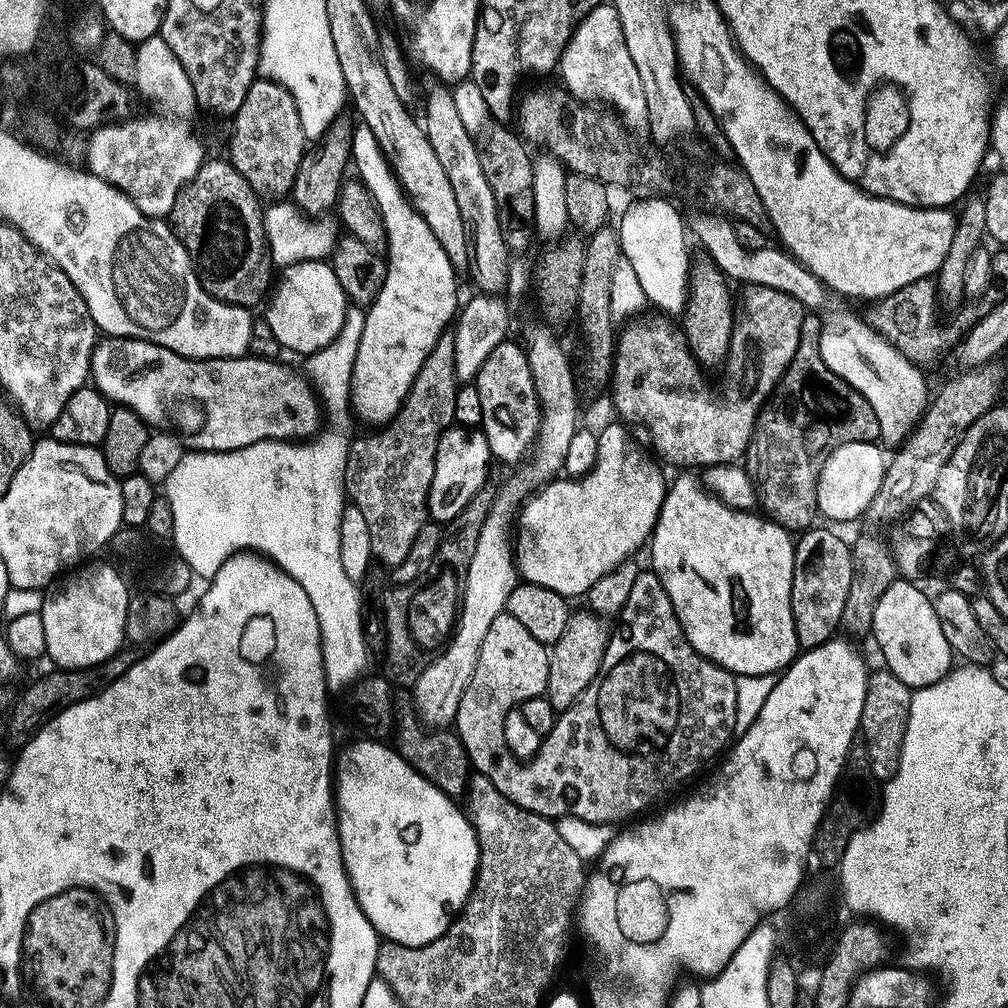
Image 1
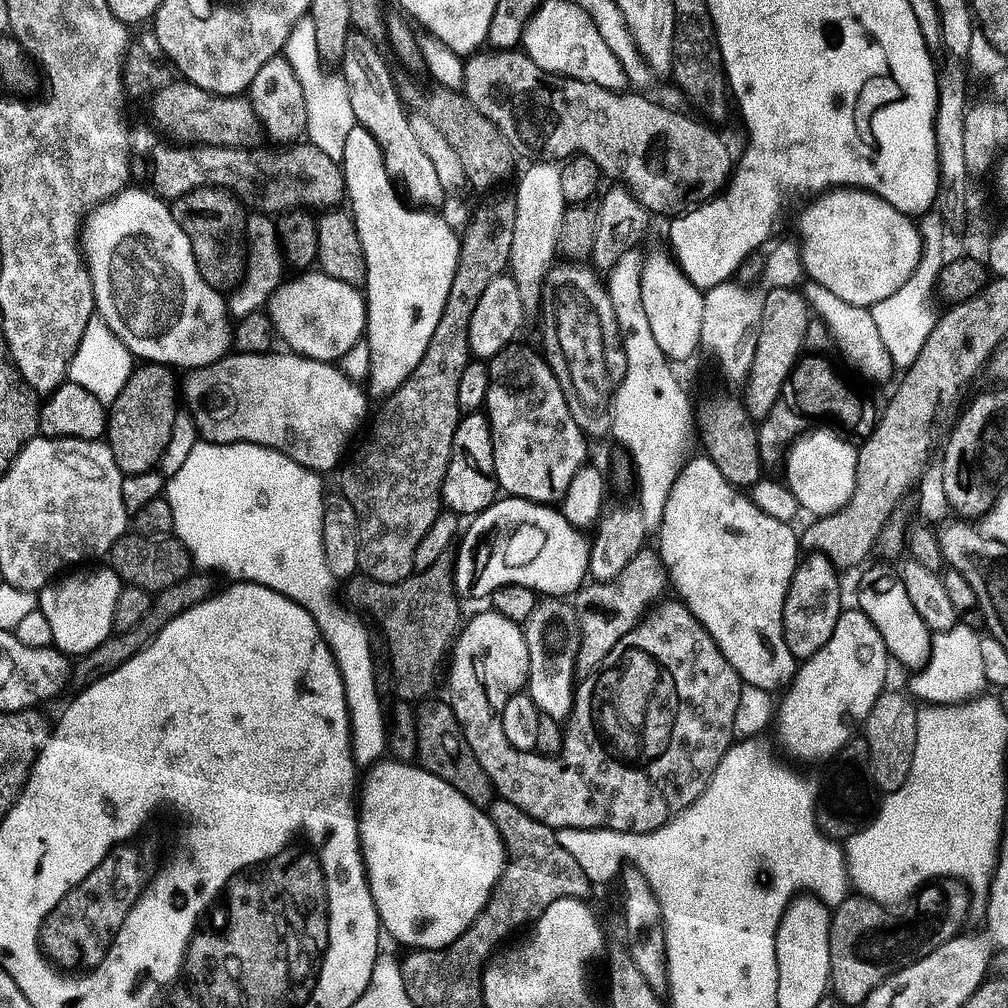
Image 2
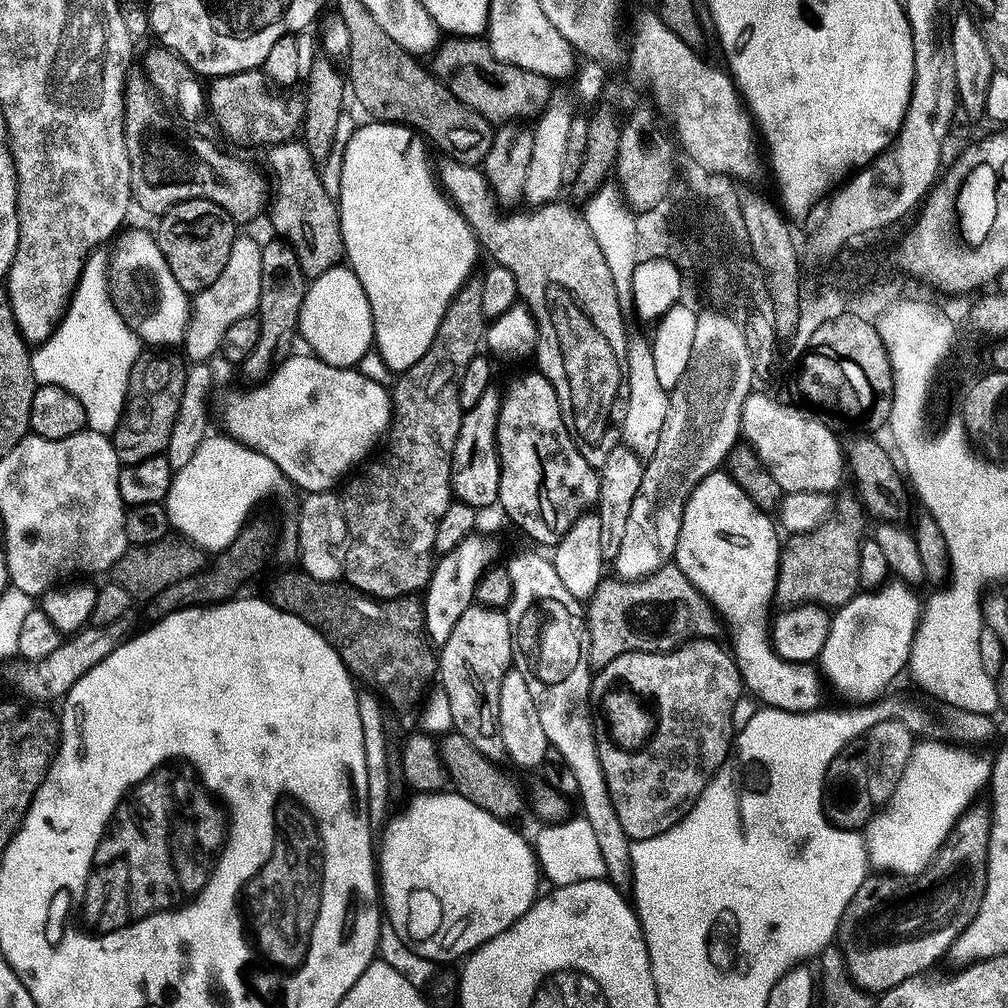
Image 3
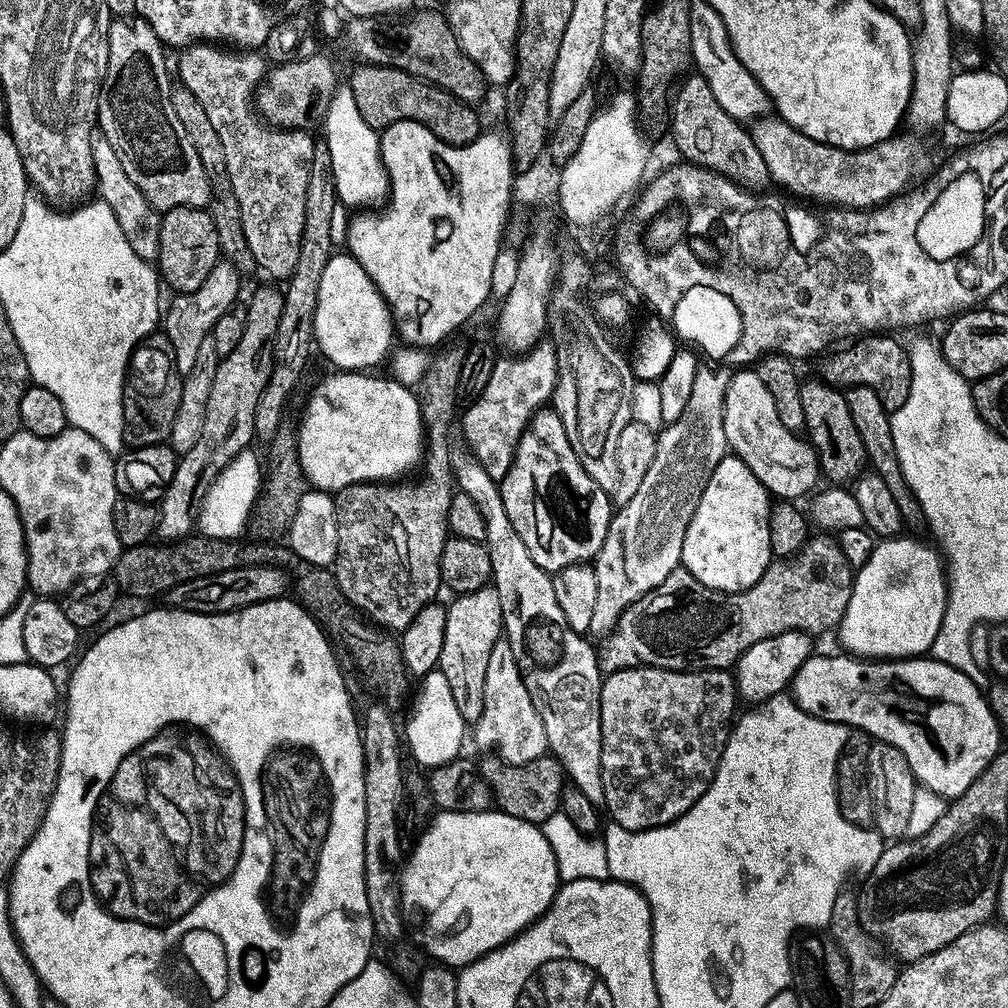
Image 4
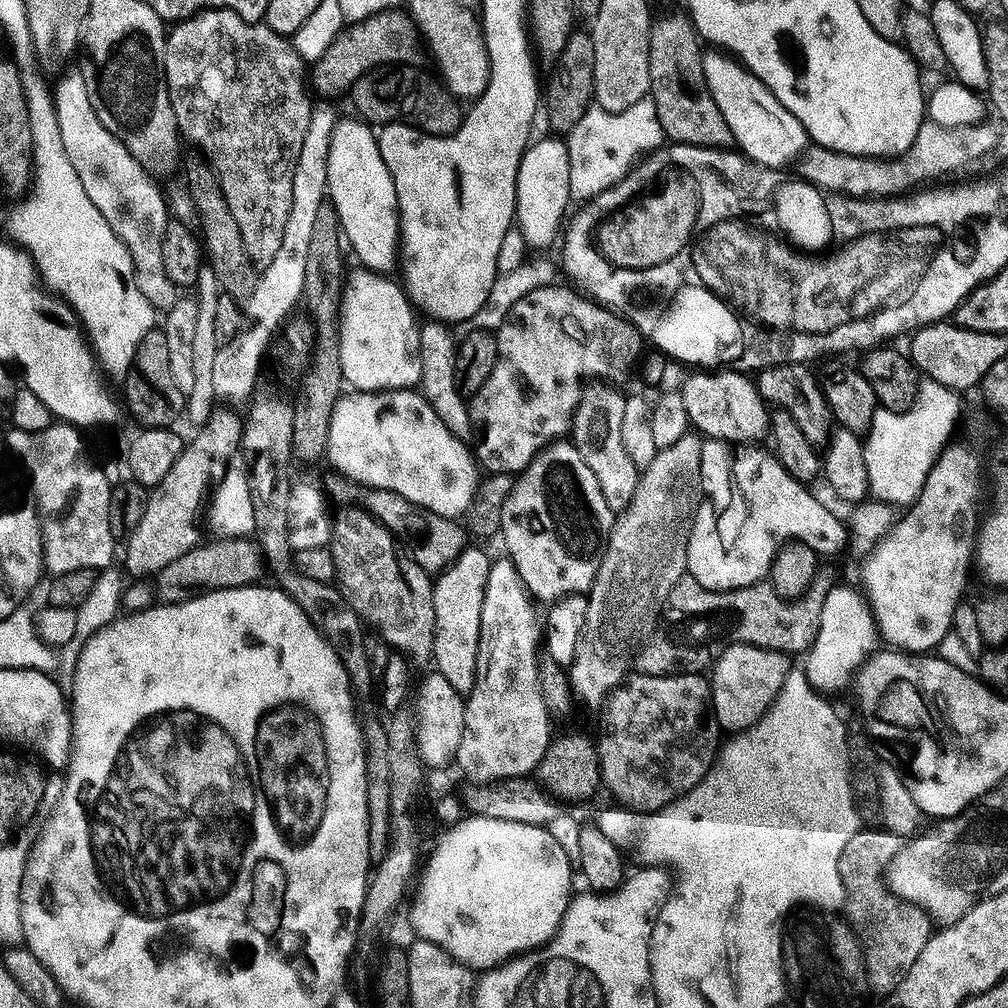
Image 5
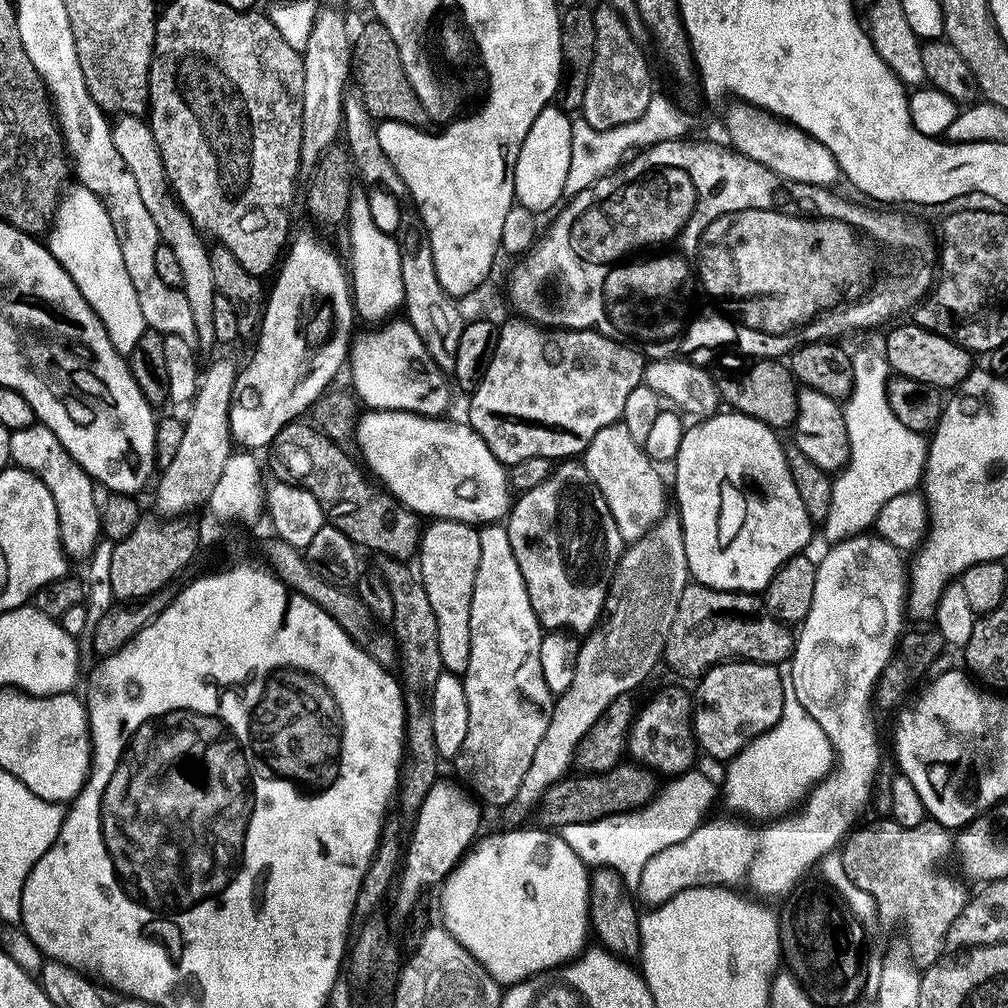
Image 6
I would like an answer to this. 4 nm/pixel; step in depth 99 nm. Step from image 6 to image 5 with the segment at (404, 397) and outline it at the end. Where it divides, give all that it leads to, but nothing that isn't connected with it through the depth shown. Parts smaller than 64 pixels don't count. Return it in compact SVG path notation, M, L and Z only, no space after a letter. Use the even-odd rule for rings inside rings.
M364 268L357 269L358 272L352 273L347 277L342 297L341 297L341 316L340 316L340 336L341 336L341 366L345 383L355 391L359 392L384 392L384 391L409 391L420 386L422 378L422 356L421 356L421 334L420 322L416 320L416 310L411 300L408 299L407 291L396 281L389 283L388 279L375 274Z

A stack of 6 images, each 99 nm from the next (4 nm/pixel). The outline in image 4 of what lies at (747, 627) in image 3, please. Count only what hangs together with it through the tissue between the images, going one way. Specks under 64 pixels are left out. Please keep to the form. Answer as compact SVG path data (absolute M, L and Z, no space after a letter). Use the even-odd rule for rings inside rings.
M740 462L734 464L733 468L722 466L712 476L711 482L702 494L702 502L694 514L694 522L690 522L686 530L684 543L683 567L687 572L712 591L725 594L748 592L766 574L774 559L772 553L774 533L768 525L772 510L770 493L759 481L753 479L752 472L744 464ZM851 654L828 656L825 660L811 658L806 661L790 683L791 699L806 714L822 722L843 724L849 730L861 728L873 741L902 750L910 762L910 770L916 775L917 785L951 802L966 794L978 778L996 761L1002 751L1002 729L998 718L992 713L987 695L965 672L951 668L935 658L910 660L886 660L873 662Z

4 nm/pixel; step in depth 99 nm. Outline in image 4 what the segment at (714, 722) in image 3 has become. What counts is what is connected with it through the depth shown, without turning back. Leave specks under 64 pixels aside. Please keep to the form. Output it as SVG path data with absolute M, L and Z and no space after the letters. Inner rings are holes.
M630 668L622 670L621 672L613 672L607 677L602 686L602 770L604 771L604 804L606 805L606 812L610 817L611 823L622 826L622 830L630 830L631 832L649 832L655 828L665 828L674 822L678 822L690 810L694 810L694 806L706 794L706 790L710 790L710 786L714 782L714 778L718 774L718 766L722 762L722 754L728 745L728 739L732 736L734 725L732 722L732 715L738 707L738 687L737 677L728 670L693 670L691 672L667 672L661 668Z

